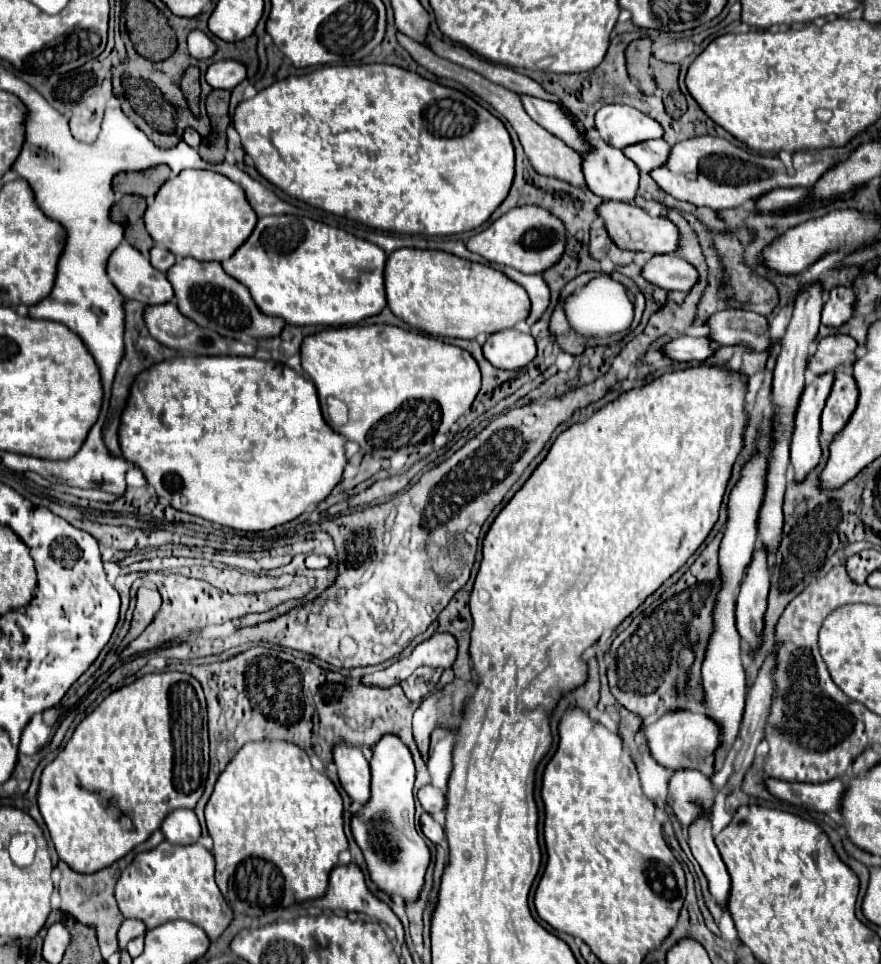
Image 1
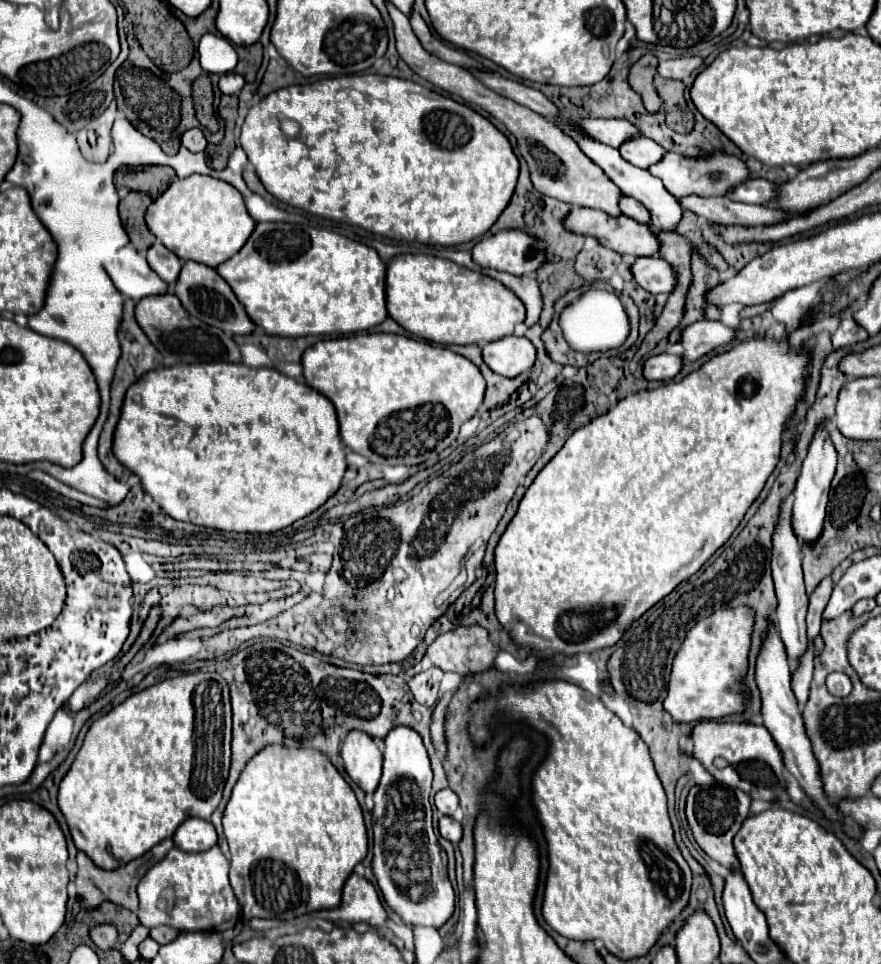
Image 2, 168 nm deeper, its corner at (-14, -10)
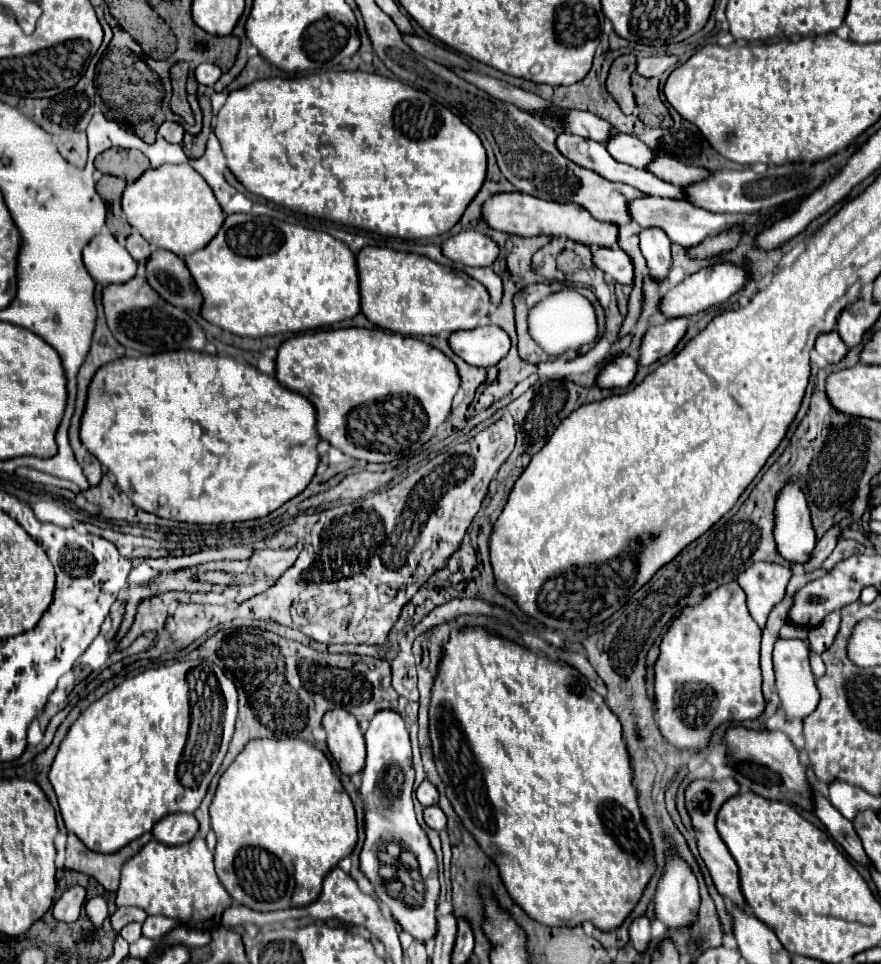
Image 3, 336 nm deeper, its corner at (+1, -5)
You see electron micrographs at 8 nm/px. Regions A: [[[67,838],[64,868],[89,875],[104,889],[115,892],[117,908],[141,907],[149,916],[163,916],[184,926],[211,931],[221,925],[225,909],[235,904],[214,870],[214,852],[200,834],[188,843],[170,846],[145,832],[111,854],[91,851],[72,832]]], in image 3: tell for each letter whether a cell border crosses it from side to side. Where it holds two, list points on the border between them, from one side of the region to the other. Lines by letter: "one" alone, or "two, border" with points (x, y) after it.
A: two, border (152, 838), (121, 867), (115, 891)

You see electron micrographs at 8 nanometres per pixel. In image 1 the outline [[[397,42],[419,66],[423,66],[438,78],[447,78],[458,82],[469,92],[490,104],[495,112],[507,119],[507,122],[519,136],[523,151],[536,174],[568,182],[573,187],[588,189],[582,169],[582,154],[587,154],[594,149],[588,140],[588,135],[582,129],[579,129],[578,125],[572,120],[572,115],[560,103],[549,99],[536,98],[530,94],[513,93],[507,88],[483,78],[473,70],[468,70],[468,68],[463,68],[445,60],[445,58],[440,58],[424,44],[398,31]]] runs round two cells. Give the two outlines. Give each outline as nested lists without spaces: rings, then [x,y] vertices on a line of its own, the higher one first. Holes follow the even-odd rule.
[[[398,31],[397,42],[410,54],[411,58],[419,64],[419,66],[423,66],[423,68],[426,68],[427,71],[438,76],[438,78],[447,78],[458,82],[469,92],[483,99],[487,104],[490,104],[495,112],[507,119],[507,122],[509,122],[515,129],[517,136],[519,136],[519,142],[523,147],[523,151],[525,155],[527,155],[532,169],[535,169],[536,174],[550,179],[559,179],[563,182],[568,182],[568,184],[573,187],[588,189],[582,169],[582,155],[579,155],[577,151],[567,146],[563,140],[560,140],[557,136],[545,130],[543,126],[533,121],[529,114],[525,112],[525,108],[523,108],[517,93],[507,90],[507,88],[503,88],[503,86],[498,86],[498,84],[487,80],[487,78],[483,78],[477,74],[477,72],[473,72],[473,70],[468,70],[468,68],[463,68],[449,60],[445,60],[445,58],[440,58],[440,56],[434,54],[433,51],[424,44]]]
[[[520,93],[518,95],[525,112],[533,121],[563,140],[579,155],[594,150],[588,140],[588,135],[582,129],[579,129],[578,125],[572,120],[572,115],[560,103],[549,99],[536,98],[530,94]]]

